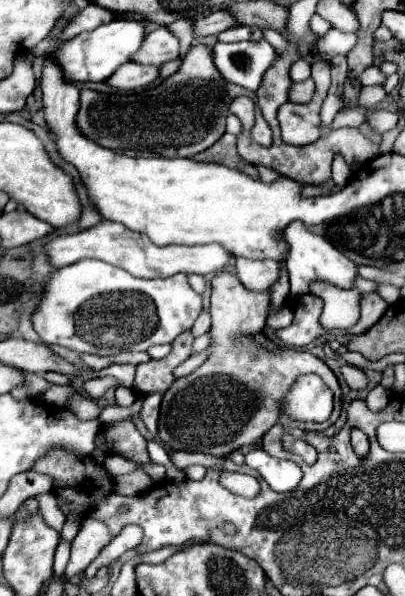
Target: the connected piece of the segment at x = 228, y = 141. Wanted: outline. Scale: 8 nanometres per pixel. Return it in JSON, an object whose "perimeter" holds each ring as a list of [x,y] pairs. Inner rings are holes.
{"perimeter":[[[226,133],[216,145],[212,145],[210,149],[202,151],[200,155],[194,157],[196,161],[206,161],[206,163],[222,163],[222,165],[228,165],[232,169],[238,169],[238,171],[244,171],[252,177],[258,177],[258,171],[254,165],[250,165],[248,161],[244,161],[238,151],[236,151],[236,137]]]}

